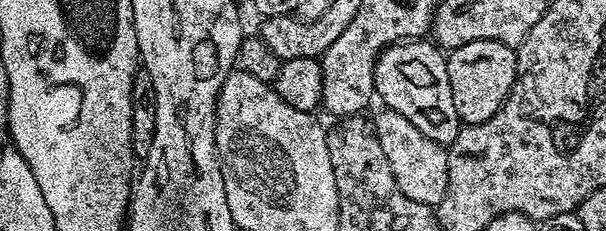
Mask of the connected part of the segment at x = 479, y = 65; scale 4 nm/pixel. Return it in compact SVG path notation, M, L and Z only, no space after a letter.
M467 41L467 45L452 48L447 58L451 97L462 124L472 125L490 119L505 104L517 80L516 50L499 41Z

